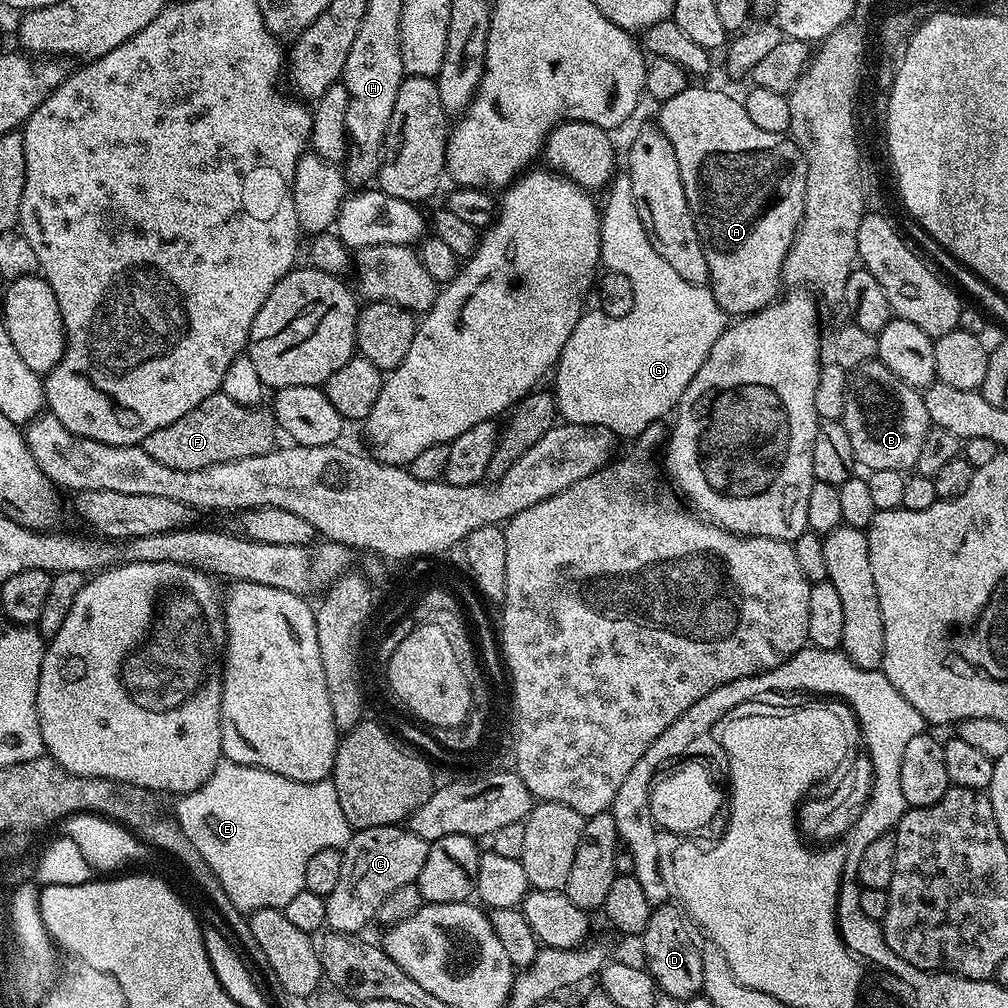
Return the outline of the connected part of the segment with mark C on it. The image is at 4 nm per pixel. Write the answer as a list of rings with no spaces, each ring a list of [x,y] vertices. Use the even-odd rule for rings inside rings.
[[[387,824],[386,826],[374,826],[373,828],[361,828],[353,831],[348,845],[343,850],[342,870],[338,882],[332,893],[326,897],[326,925],[334,932],[363,933],[364,927],[371,920],[377,919],[380,904],[386,902],[389,894],[394,894],[398,886],[404,886],[416,881],[422,870],[422,862],[426,862],[429,841],[418,838],[418,834],[409,832],[407,827],[400,824]]]

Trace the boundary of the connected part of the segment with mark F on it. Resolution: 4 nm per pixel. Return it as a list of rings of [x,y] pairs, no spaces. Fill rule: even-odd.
[[[222,391],[210,394],[194,410],[186,410],[178,422],[170,422],[170,426],[162,426],[162,430],[154,430],[154,434],[146,434],[143,447],[154,462],[162,462],[162,466],[174,466],[174,470],[202,470],[206,466],[214,466],[222,462],[234,462],[238,458],[250,458],[261,456],[273,451],[277,447],[278,429],[271,411],[263,407],[248,407],[239,405],[233,399],[228,398]]]

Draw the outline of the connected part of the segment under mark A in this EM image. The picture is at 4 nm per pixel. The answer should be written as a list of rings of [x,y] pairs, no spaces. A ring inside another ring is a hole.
[[[689,86],[682,90],[682,94],[663,101],[659,105],[660,121],[658,127],[666,134],[670,146],[674,146],[674,154],[678,158],[678,170],[682,174],[682,186],[686,190],[686,198],[690,202],[690,210],[696,217],[696,229],[700,235],[700,241],[704,243],[704,253],[706,254],[706,266],[708,267],[708,284],[712,289],[714,298],[718,306],[727,312],[729,317],[743,318],[751,316],[753,312],[761,312],[769,304],[777,299],[782,288],[782,277],[784,275],[784,263],[786,254],[796,237],[796,231],[802,218],[802,210],[806,202],[806,158],[800,152],[800,147],[788,134],[770,134],[766,130],[761,130],[754,121],[746,114],[743,103],[732,96],[727,96],[724,92],[719,92],[716,88],[696,88]]]

